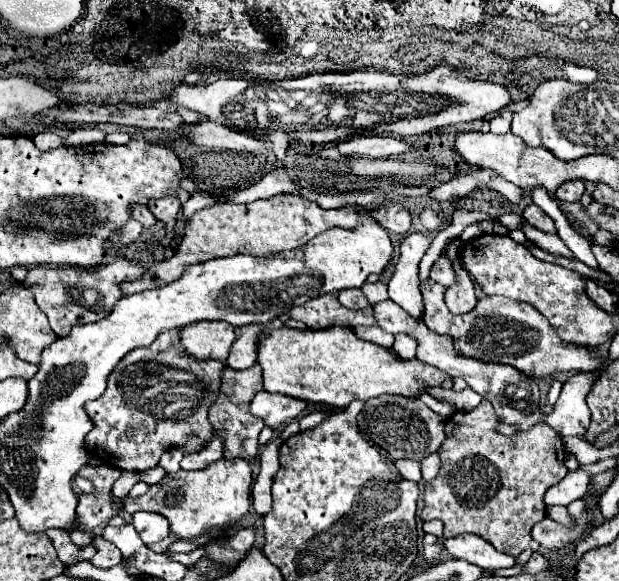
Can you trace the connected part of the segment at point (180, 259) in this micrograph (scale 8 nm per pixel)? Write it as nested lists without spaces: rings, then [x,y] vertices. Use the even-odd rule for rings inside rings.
[[[279,194],[267,200],[255,200],[251,204],[217,204],[209,206],[205,210],[199,210],[191,216],[183,240],[171,260],[159,262],[151,266],[141,278],[133,282],[121,282],[119,288],[123,294],[135,294],[151,288],[161,288],[169,282],[175,282],[187,264],[207,262],[211,258],[221,256],[235,256],[235,254],[253,254],[263,256],[271,252],[281,250],[293,250],[305,246],[309,240],[319,236],[321,232],[329,228],[355,228],[357,226],[357,214],[355,208],[345,206],[337,210],[323,210],[311,200],[305,200],[301,196],[289,196]]]

